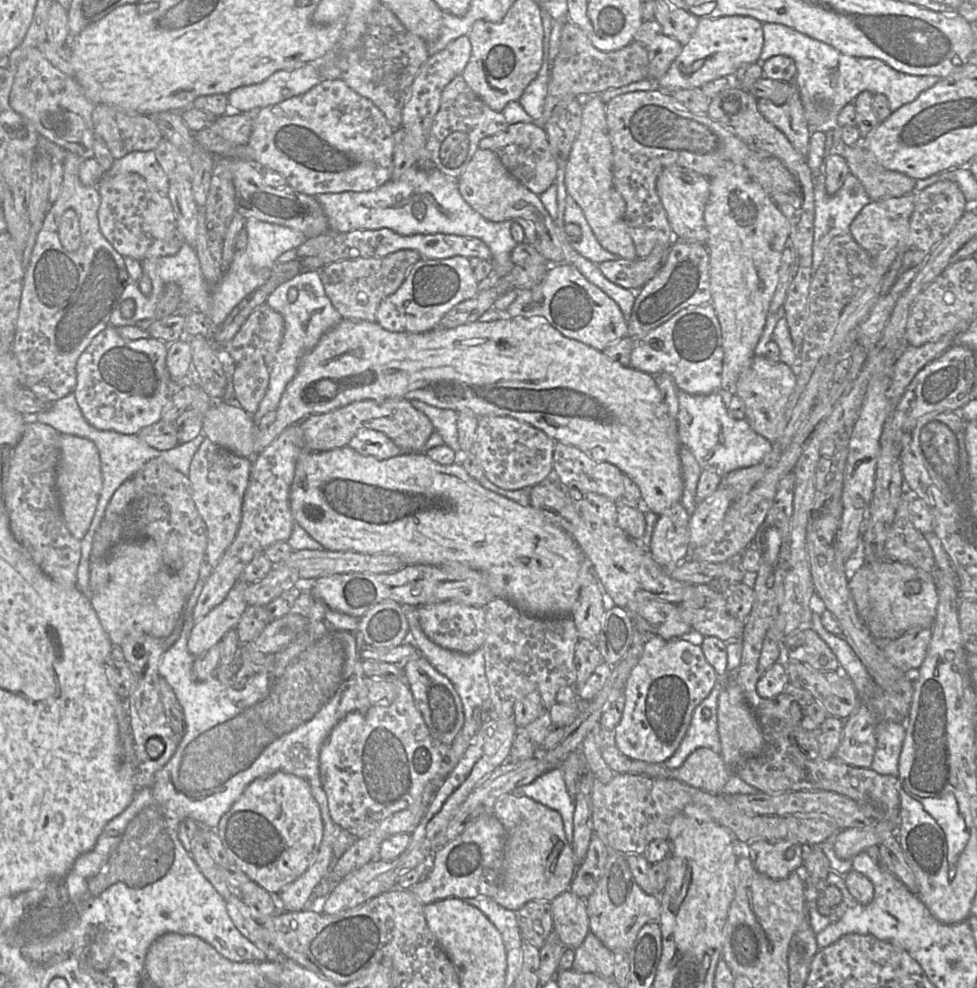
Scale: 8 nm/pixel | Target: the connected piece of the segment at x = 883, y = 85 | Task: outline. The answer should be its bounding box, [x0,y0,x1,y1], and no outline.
[760,23,941,133]

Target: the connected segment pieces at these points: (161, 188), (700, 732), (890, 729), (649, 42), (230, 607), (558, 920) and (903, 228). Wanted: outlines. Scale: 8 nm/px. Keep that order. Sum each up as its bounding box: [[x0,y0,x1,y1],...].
[[104,151,169,195],[664,681,725,769],[871,720,906,775],[635,20,683,79],[187,583,248,658],[551,891,589,949],[849,193,915,276]]

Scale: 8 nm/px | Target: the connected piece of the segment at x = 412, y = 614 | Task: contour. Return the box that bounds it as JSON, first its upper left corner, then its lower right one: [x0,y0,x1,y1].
[406,606,490,719]

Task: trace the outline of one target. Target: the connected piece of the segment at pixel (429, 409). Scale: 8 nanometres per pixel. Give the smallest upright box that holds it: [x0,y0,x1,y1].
[412,401,460,453]

